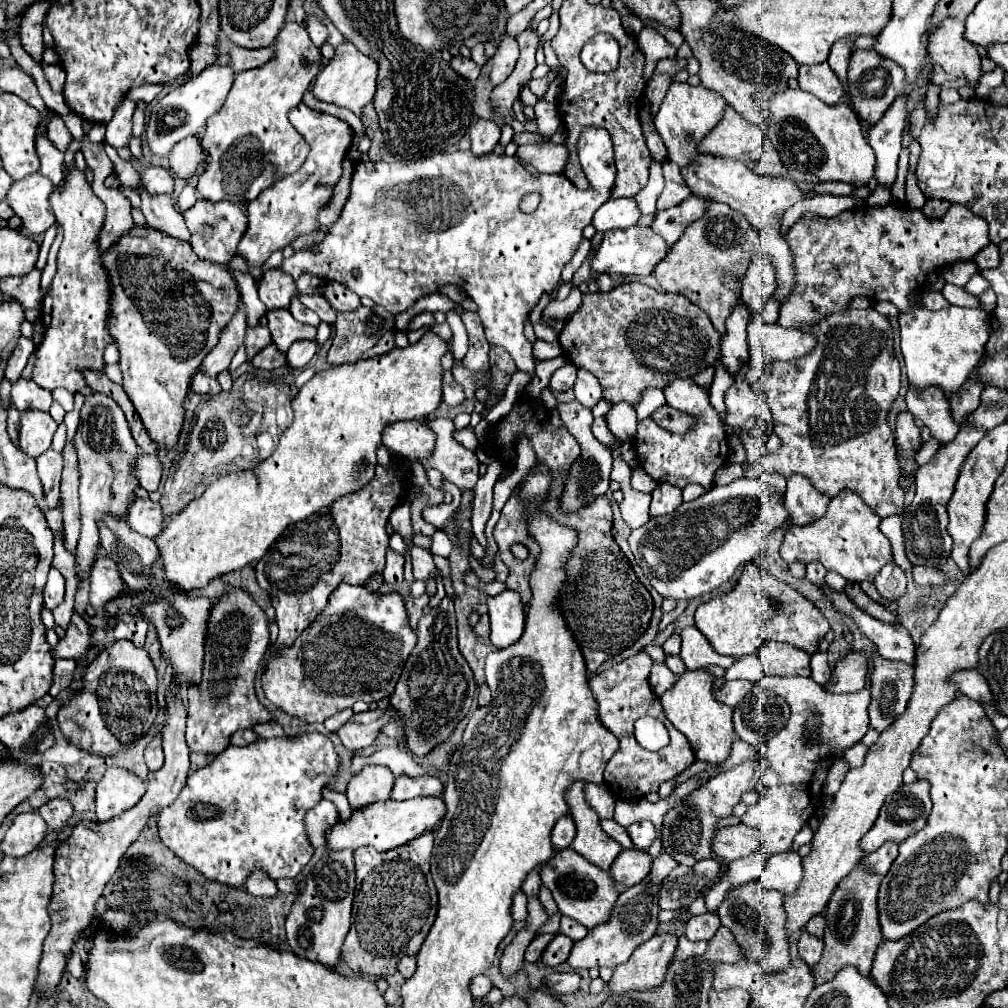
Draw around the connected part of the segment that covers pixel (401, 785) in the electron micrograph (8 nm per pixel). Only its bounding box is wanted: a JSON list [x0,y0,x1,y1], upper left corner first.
[392,777,444,801]

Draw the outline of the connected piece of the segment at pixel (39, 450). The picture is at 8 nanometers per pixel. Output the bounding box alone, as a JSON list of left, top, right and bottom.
[20,411,56,457]

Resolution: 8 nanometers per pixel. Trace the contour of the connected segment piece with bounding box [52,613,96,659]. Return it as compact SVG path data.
M78 613L72 615L72 621L70 621L70 627L66 631L66 637L60 639L58 647L52 649L52 655L54 659L88 659L92 657L96 651L92 649L92 637L90 637L90 625L86 623L86 619Z

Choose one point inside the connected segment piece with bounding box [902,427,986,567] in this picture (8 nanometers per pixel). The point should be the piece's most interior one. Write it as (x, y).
(926, 542)

